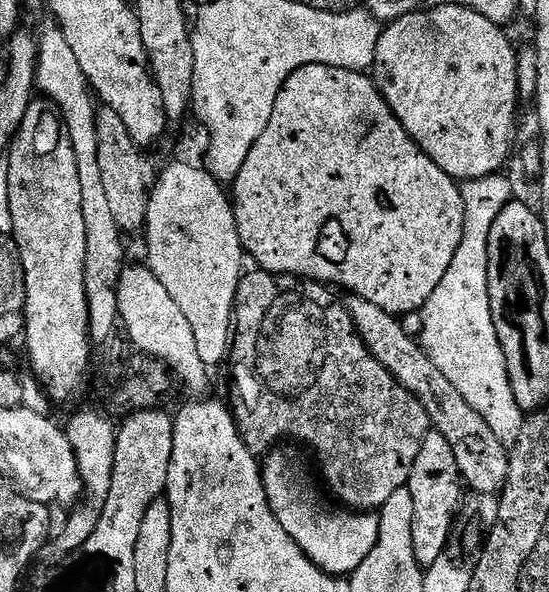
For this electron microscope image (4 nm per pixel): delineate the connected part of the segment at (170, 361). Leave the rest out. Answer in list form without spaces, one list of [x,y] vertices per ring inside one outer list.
[[[143,263],[126,266],[120,275],[116,287],[118,294],[119,319],[128,331],[133,349],[145,356],[155,356],[161,360],[177,381],[184,383],[184,388],[196,398],[203,397],[208,388],[209,365],[202,362],[198,355],[198,342],[194,338],[194,329],[190,326],[186,314],[178,307],[178,302],[170,298],[166,286],[154,278],[154,274]]]

